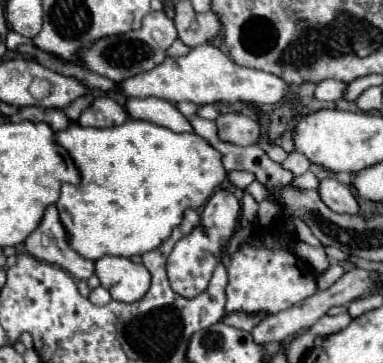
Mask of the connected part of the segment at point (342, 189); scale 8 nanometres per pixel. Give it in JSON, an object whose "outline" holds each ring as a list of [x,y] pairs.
{"outline":[[[322,179],[320,181],[320,197],[322,201],[336,213],[346,213],[346,215],[360,215],[360,205],[356,197],[352,195],[348,185],[342,185],[334,179]]]}

